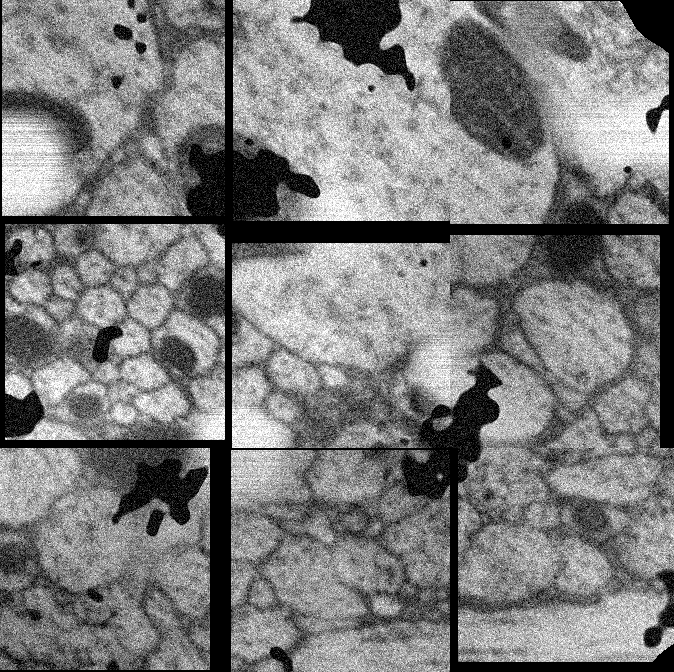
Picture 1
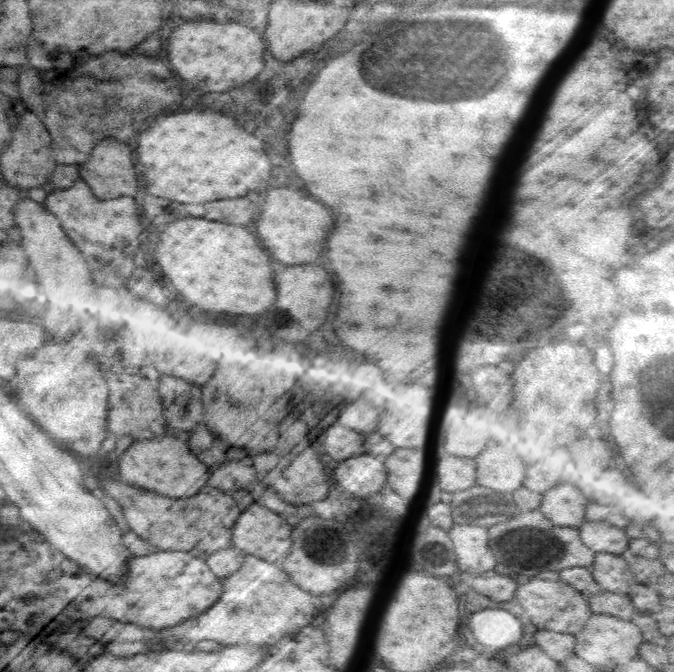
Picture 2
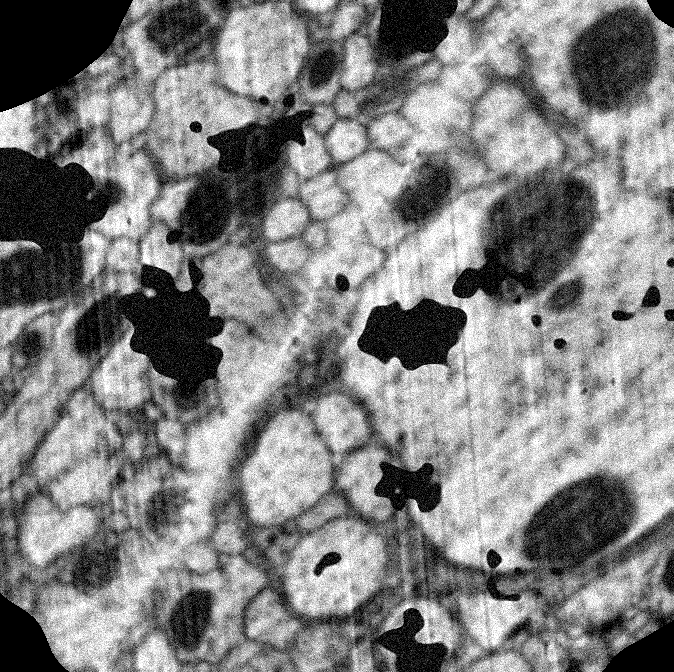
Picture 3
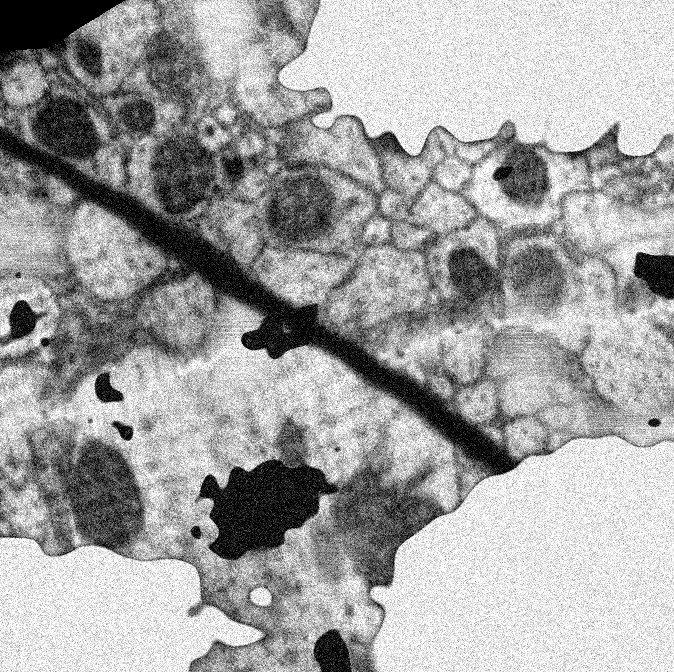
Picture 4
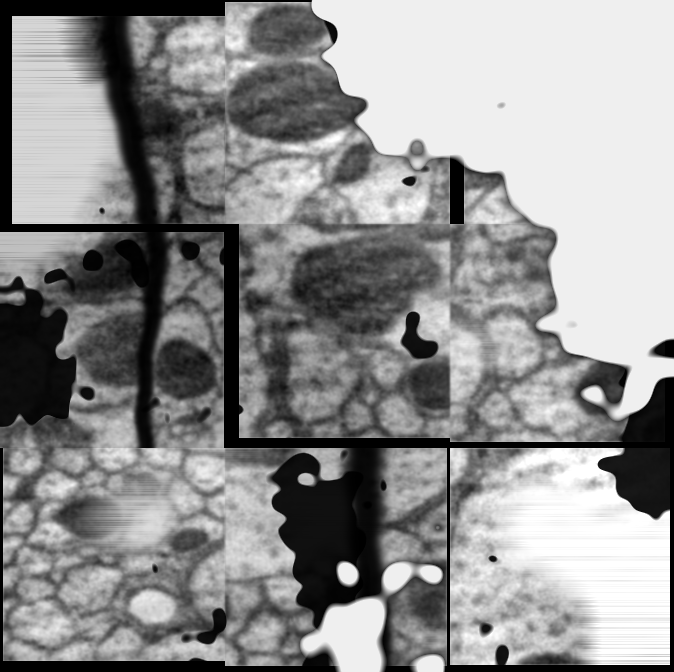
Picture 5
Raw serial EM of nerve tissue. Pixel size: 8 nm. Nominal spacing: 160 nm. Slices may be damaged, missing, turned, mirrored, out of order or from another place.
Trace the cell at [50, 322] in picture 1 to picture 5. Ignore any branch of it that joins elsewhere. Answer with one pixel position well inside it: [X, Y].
[95, 516]

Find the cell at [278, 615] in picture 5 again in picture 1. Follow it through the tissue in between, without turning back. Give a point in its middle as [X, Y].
[249, 386]

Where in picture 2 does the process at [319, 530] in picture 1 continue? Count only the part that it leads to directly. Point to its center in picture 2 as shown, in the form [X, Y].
[239, 474]

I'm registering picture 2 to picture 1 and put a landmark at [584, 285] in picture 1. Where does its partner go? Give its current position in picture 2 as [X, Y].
[218, 120]

